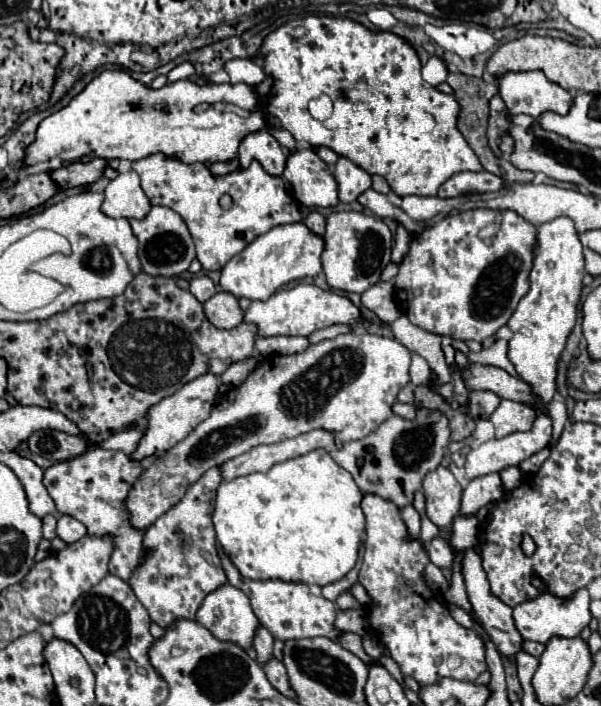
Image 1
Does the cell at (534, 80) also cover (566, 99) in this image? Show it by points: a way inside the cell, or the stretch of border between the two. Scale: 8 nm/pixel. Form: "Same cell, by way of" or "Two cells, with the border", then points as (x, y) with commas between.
Same cell, by way of (555, 100)

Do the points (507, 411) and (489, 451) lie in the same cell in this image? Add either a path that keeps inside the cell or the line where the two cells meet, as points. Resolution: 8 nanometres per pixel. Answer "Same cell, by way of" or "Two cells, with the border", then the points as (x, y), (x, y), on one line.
Two cells, with the border (496, 437), (503, 438), (514, 432), (530, 431), (537, 418), (537, 413)

